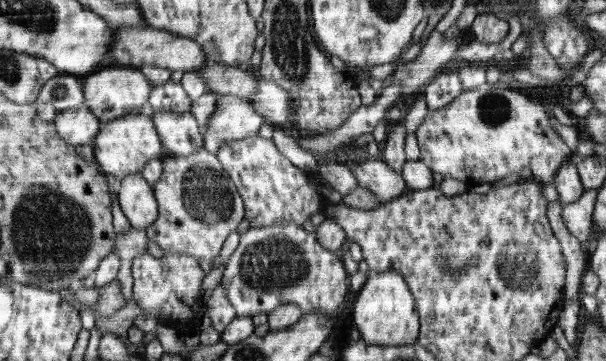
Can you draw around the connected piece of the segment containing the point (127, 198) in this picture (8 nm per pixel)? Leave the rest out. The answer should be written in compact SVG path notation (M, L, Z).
M141 173L127 175L119 180L118 200L129 224L146 229L158 219L158 199L154 187Z

